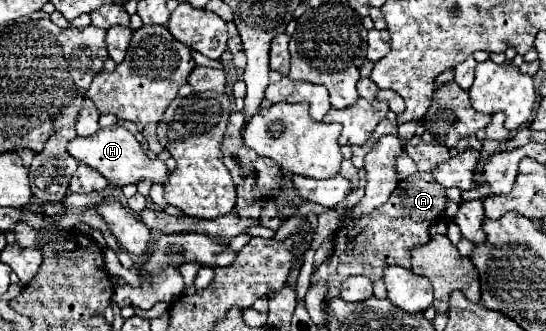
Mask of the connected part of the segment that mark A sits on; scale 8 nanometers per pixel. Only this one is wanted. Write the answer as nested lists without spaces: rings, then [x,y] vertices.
[[[414,136],[406,146],[408,156],[416,162],[418,170],[410,178],[398,184],[392,192],[390,200],[376,208],[370,216],[364,216],[356,222],[354,228],[340,228],[334,236],[334,250],[332,256],[314,270],[312,284],[318,280],[328,282],[328,298],[340,296],[340,286],[348,276],[366,276],[370,280],[380,280],[386,266],[402,266],[410,268],[410,252],[416,246],[424,246],[430,236],[428,228],[444,218],[446,210],[446,190],[432,178],[432,168],[450,158],[448,148],[438,142],[424,142],[422,138]]]

